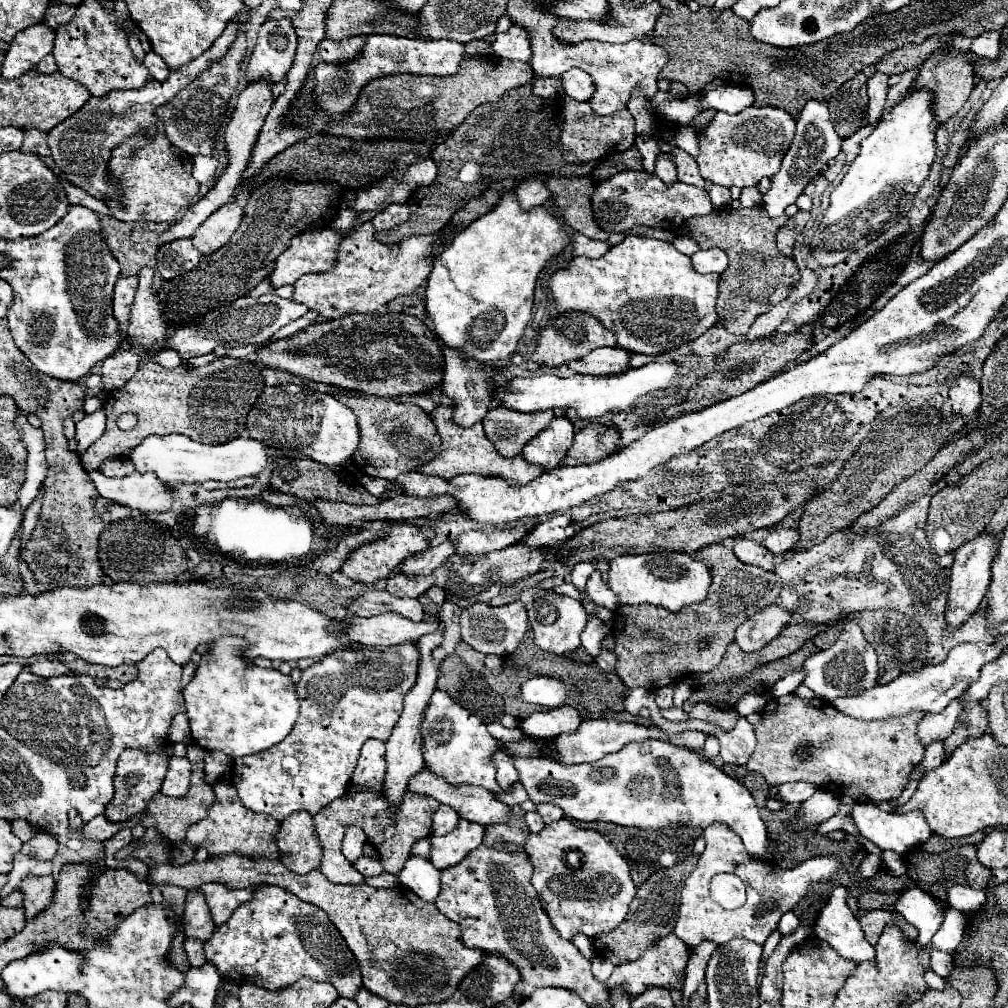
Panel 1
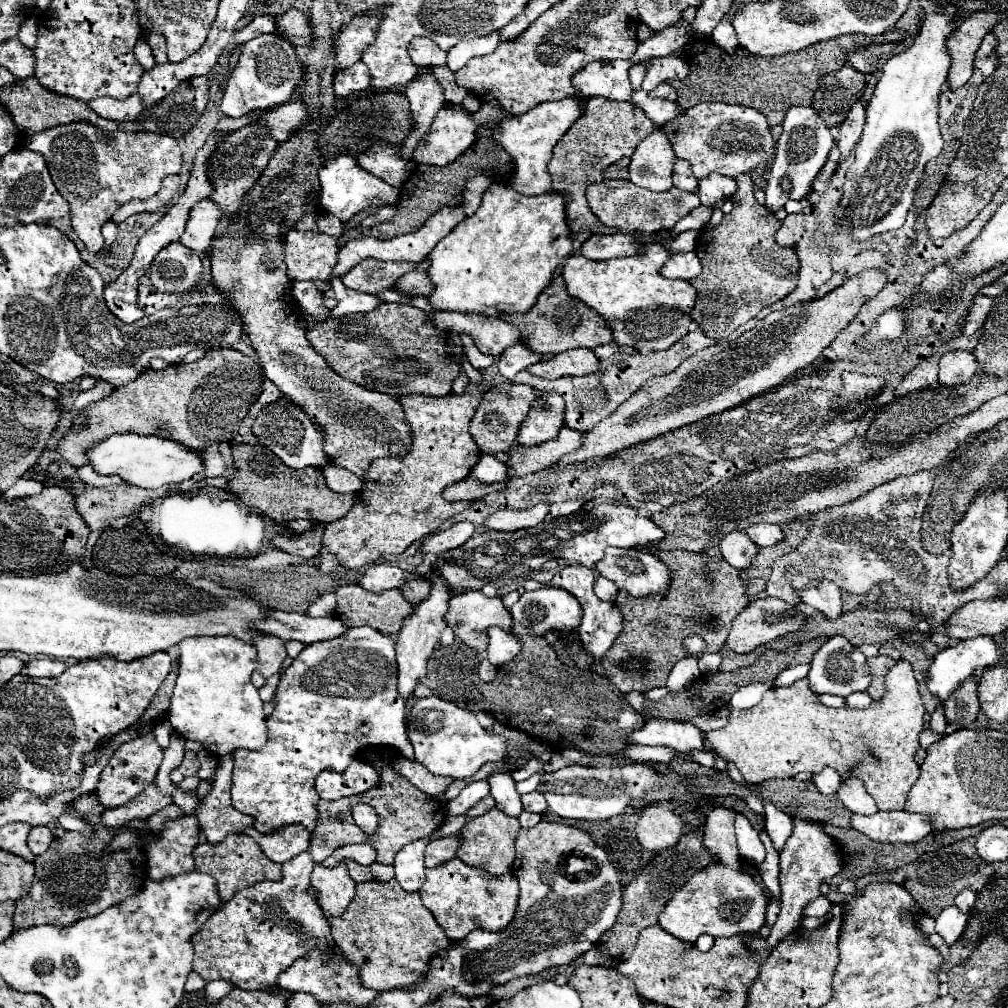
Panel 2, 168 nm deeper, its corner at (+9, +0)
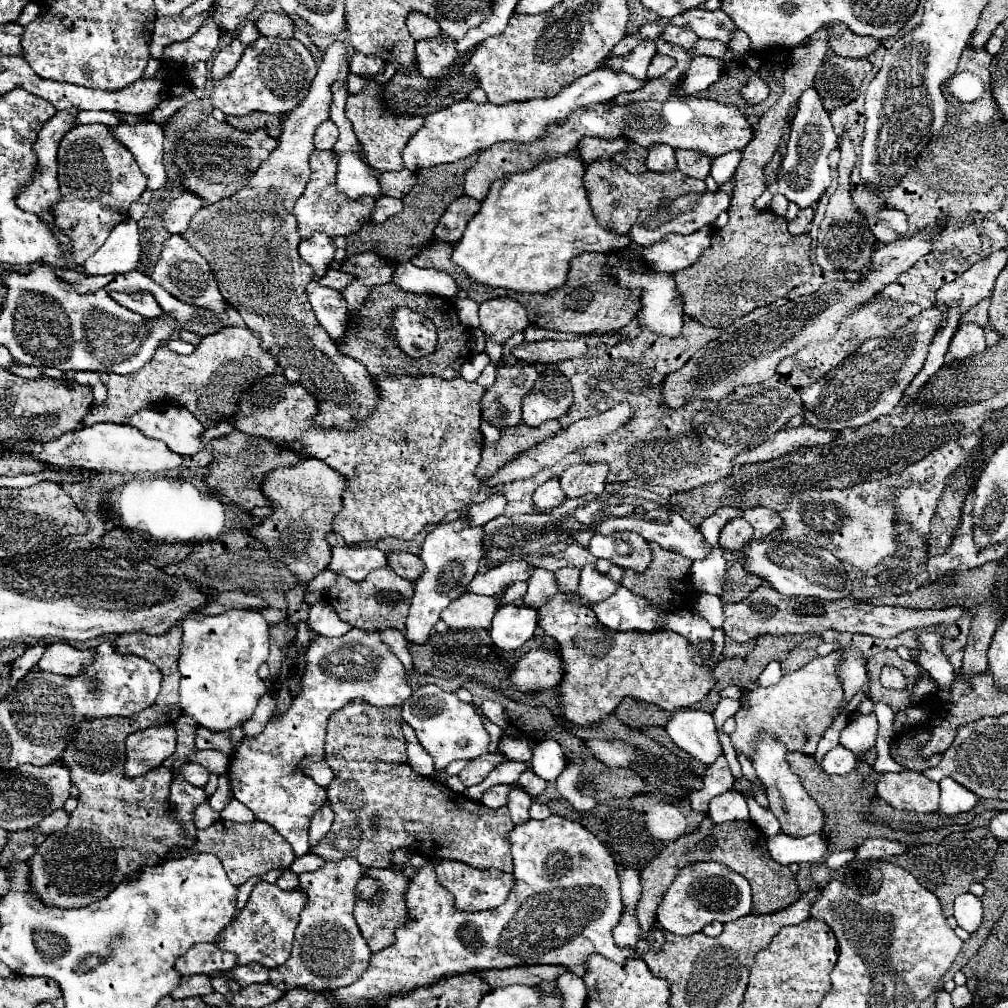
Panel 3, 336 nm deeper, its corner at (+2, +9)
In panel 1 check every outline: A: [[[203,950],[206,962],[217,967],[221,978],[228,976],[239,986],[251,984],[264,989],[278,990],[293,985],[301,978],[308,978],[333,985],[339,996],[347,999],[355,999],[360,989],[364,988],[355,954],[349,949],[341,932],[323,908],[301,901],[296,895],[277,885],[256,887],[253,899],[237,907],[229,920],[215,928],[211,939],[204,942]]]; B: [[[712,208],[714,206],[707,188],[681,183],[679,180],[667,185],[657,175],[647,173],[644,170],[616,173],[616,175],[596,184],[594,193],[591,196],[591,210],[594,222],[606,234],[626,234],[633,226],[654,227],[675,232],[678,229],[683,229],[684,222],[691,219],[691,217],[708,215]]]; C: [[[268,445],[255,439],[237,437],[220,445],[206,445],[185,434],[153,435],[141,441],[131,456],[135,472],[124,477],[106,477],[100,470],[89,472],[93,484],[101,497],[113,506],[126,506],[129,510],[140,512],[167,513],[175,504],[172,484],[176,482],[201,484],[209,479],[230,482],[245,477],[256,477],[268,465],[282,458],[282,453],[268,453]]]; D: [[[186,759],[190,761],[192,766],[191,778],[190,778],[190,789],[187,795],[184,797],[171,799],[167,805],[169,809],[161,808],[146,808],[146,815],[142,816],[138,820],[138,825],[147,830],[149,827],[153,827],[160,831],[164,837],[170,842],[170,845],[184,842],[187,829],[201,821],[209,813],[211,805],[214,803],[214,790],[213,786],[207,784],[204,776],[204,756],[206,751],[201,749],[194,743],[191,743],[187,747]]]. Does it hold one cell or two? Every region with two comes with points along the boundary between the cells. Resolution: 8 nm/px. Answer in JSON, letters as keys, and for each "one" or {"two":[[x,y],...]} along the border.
{"A":"one","B":"one","C":{"two":[[135,470],[139,472],[152,472],[170,487]]},"D":"one"}

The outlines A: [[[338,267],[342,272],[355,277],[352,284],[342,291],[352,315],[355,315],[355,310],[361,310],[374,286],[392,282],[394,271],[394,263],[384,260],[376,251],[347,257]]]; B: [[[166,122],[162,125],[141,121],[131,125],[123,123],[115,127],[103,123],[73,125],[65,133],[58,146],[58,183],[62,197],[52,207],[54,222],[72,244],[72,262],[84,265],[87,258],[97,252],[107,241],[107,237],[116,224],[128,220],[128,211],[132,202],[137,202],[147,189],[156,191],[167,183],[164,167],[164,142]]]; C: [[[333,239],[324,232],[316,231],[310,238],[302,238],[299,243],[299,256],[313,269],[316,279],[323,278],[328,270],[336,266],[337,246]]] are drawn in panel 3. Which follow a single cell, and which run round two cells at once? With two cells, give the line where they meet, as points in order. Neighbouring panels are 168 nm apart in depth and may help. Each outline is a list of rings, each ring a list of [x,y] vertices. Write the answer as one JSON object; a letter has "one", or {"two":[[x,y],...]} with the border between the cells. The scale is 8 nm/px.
{"A":"one","B":{"two":[[111,127],[112,133],[132,154],[139,168],[146,176],[147,188]]},"C":"one"}

